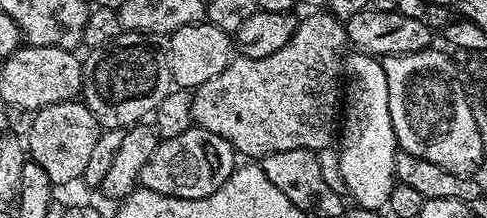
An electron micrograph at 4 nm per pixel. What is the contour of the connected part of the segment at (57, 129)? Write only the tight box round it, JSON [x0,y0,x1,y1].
[27,100,102,186]

